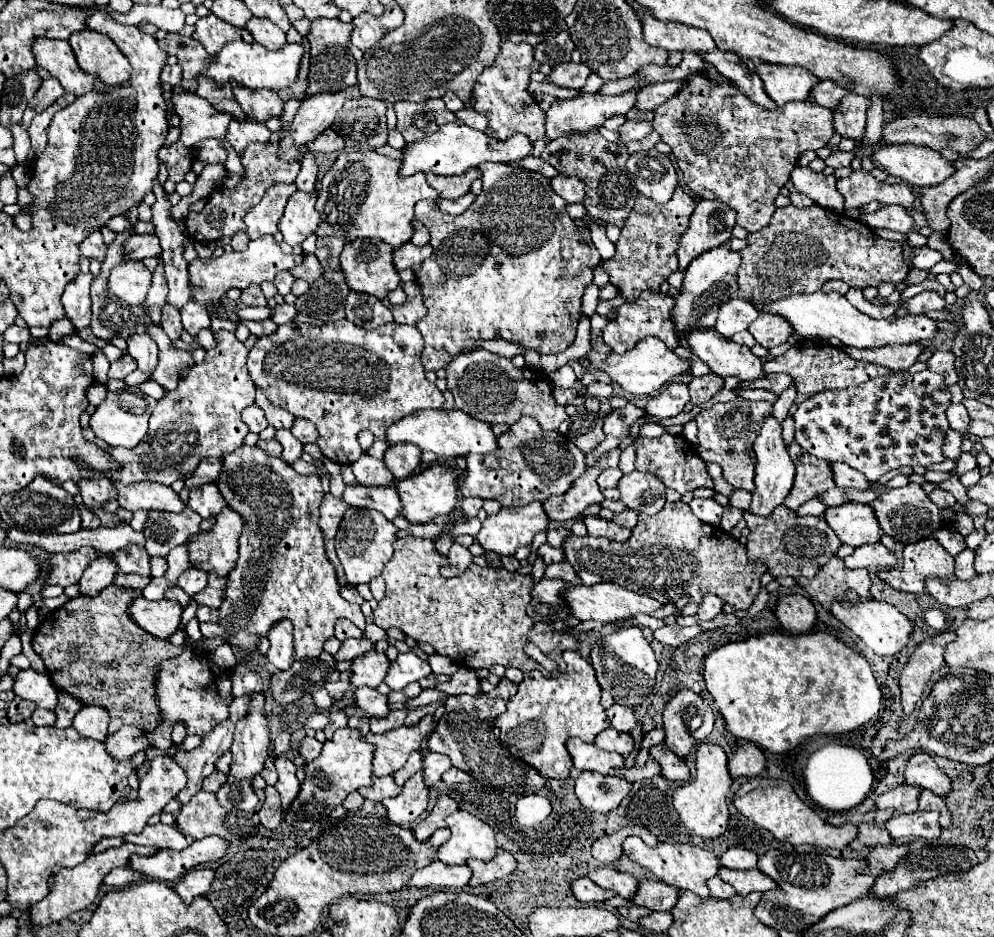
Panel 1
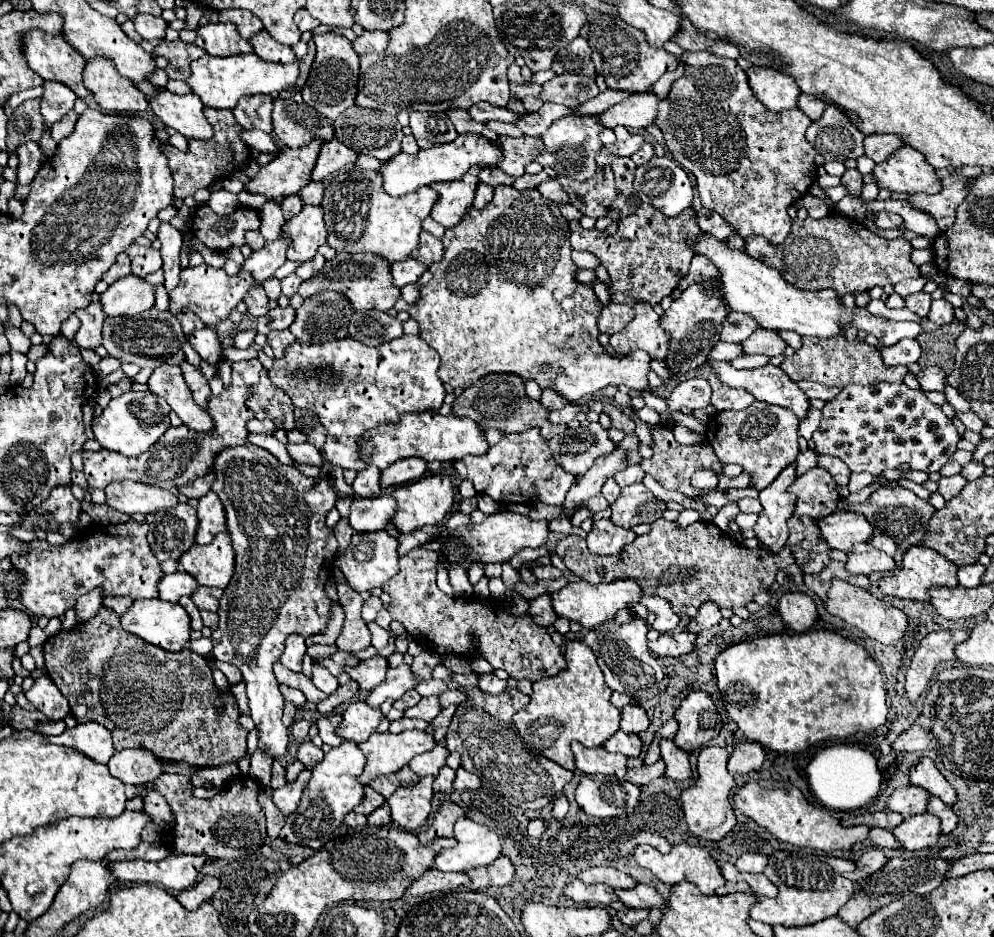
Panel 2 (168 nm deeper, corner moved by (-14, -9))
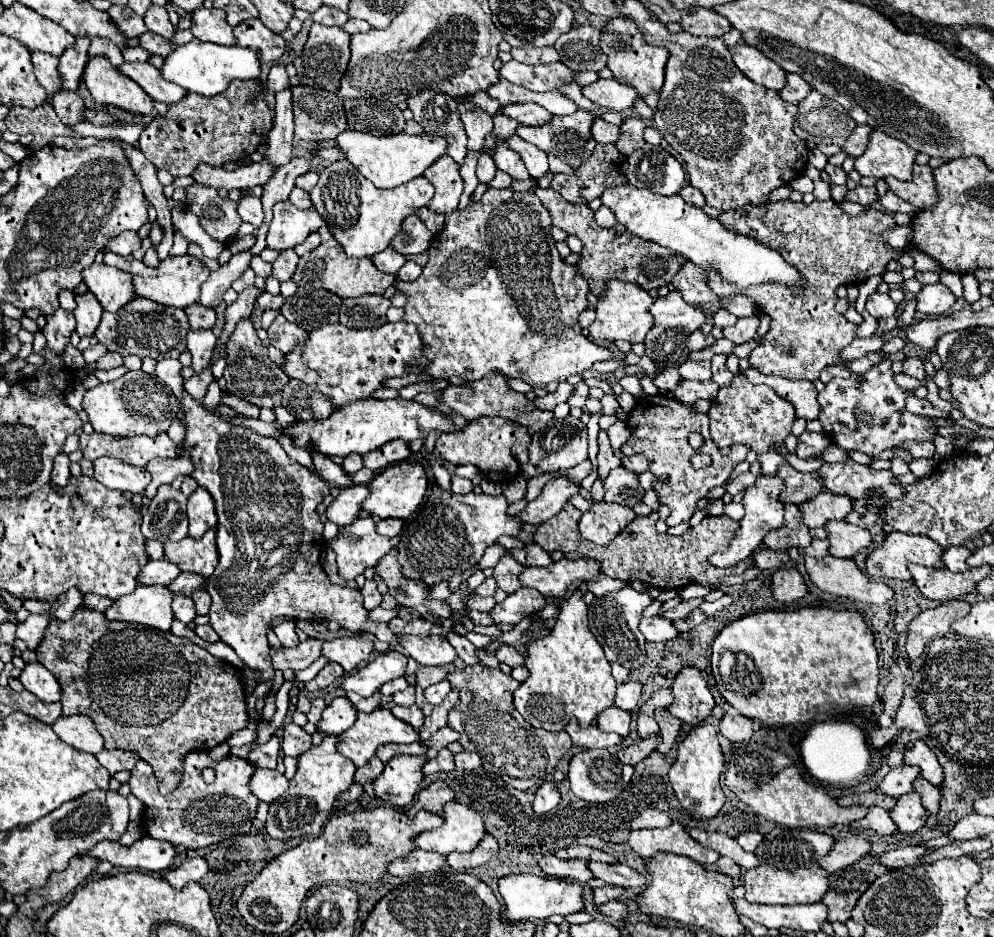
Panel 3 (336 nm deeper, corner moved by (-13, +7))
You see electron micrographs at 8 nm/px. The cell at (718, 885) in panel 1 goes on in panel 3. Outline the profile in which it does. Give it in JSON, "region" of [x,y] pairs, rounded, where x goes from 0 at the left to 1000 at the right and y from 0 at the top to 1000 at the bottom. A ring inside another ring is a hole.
{"region":[[[723,916],[721,922],[715,924],[715,926],[721,928],[721,931],[731,933],[731,935],[735,935],[735,937],[743,937],[743,935],[745,935],[745,926],[743,926],[737,918],[733,918],[733,916]]]}

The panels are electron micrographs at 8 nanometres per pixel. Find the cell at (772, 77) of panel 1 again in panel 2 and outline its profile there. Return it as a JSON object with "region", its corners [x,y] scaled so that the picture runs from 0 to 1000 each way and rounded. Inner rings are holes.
{"region":[[[755,70],[751,75],[751,81],[759,102],[771,115],[779,120],[801,115],[805,94],[799,90],[799,85],[795,85],[795,81],[789,81],[779,73],[763,73],[763,70]]]}

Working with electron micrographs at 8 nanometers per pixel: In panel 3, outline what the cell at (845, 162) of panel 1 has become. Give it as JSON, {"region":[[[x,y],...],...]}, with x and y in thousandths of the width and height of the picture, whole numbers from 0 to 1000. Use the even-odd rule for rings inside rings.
{"region":[[[832,175],[832,177],[830,177],[830,184],[834,186],[834,190],[836,190],[836,194],[838,194],[838,196],[852,196],[852,192],[854,192],[852,184],[848,181],[848,177]]]}

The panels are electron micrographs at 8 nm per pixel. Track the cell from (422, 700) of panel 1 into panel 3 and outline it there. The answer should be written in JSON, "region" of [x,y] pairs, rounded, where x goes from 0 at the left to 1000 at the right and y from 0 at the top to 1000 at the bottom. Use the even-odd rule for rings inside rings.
{"region":[[[411,732],[409,736],[399,739],[399,741],[395,743],[395,749],[397,749],[397,751],[405,751],[405,753],[413,753],[413,751],[418,749],[418,734]]]}

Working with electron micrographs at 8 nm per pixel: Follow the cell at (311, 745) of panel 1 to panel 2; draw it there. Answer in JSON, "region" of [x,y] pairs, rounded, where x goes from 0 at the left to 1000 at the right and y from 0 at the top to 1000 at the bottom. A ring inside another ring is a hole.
{"region":[[[310,790],[310,792],[304,792],[304,794],[300,796],[298,811],[302,811],[306,818],[314,820],[314,818],[318,818],[318,815],[324,811],[324,807],[326,807],[326,803],[324,803],[322,798],[318,798],[318,796]]]}

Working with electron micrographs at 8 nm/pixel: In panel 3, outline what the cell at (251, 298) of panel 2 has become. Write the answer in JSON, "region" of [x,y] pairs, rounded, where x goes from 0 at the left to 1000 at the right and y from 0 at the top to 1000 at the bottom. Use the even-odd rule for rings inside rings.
{"region":[[[251,286],[251,288],[246,288],[246,290],[244,290],[244,295],[240,295],[240,297],[234,301],[234,309],[244,312],[246,307],[255,305],[255,301],[257,301],[257,290]]]}

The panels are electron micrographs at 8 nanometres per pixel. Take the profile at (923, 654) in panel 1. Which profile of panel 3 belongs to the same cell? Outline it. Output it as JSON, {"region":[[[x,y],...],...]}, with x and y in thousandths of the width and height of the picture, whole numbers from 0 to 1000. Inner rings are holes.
{"region":[[[957,640],[943,649],[927,653],[916,666],[914,666],[914,679],[912,679],[912,700],[916,707],[925,704],[931,692],[937,683],[953,679],[957,674],[957,664],[967,662],[975,655],[977,647],[969,640]]]}

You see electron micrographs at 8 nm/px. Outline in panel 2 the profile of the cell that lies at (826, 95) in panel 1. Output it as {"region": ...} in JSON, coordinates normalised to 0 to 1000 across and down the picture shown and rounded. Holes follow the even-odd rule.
{"region":[[[805,100],[805,105],[803,105],[803,115],[805,115],[811,124],[815,124],[815,128],[823,128],[823,126],[827,124],[829,115],[831,115],[831,109],[827,109],[827,107],[823,107],[821,102],[815,102],[815,100]]]}

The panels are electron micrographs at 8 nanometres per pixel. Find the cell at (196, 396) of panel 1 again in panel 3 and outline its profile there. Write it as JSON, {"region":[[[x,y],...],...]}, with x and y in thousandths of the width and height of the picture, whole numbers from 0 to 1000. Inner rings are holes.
{"region":[[[162,461],[158,465],[134,465],[134,467],[122,467],[112,463],[81,463],[79,465],[79,480],[88,491],[98,491],[104,487],[120,489],[132,497],[146,499],[150,491],[154,489],[180,489],[186,480],[186,474],[180,476],[168,465],[168,461]]]}

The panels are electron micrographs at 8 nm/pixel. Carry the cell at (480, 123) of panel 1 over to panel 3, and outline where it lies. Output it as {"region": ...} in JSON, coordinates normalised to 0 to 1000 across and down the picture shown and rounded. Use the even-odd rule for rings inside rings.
{"region":[[[512,111],[512,113],[506,113],[506,122],[530,134],[540,134],[554,126],[554,122],[548,115],[544,115],[542,111]]]}

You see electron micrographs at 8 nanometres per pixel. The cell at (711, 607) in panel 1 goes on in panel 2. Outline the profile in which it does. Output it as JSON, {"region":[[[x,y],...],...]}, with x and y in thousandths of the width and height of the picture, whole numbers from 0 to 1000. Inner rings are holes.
{"region":[[[710,642],[710,645],[706,645],[706,647],[702,649],[702,655],[692,664],[690,674],[702,677],[702,674],[706,674],[706,672],[716,670],[716,668],[722,666],[724,662],[726,662],[724,649],[722,649],[718,642]]]}

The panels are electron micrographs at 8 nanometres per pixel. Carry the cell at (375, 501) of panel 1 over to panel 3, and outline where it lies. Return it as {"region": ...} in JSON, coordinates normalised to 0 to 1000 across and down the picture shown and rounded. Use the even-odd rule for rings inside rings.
{"region":[[[371,517],[345,521],[343,527],[337,531],[337,536],[329,542],[329,553],[341,559],[343,564],[349,559],[355,559],[365,546],[365,536],[369,529],[371,529]]]}

